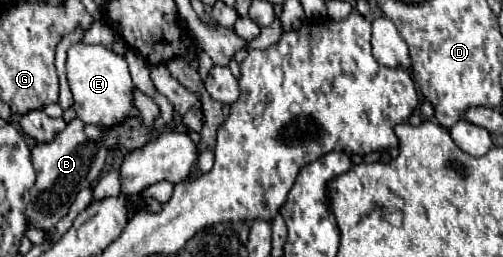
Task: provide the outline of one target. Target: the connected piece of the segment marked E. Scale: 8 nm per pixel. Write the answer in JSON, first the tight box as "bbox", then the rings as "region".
{"bbox":[67,43,137,127],"region":[[[75,43],[67,51],[67,83],[73,93],[73,109],[83,123],[93,123],[99,127],[111,127],[125,121],[129,115],[137,115],[133,107],[133,81],[123,55],[113,53],[105,45]]]}

